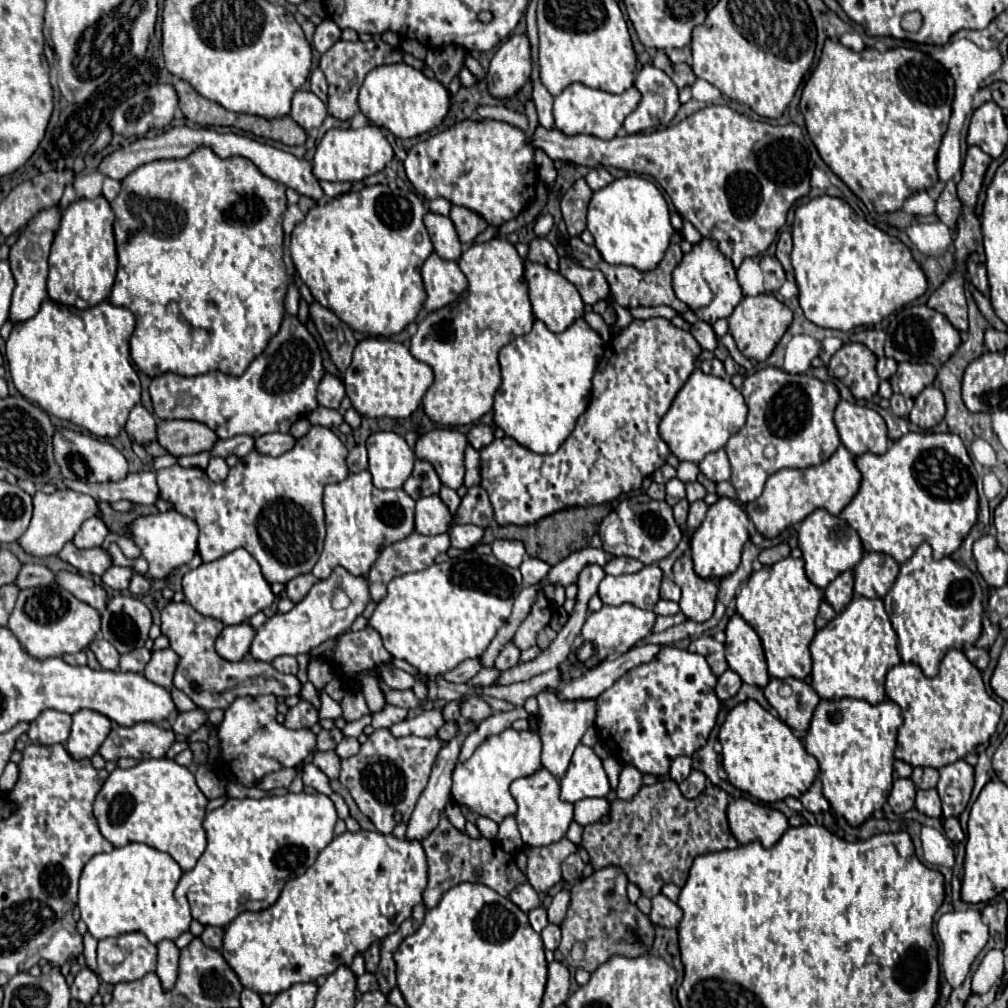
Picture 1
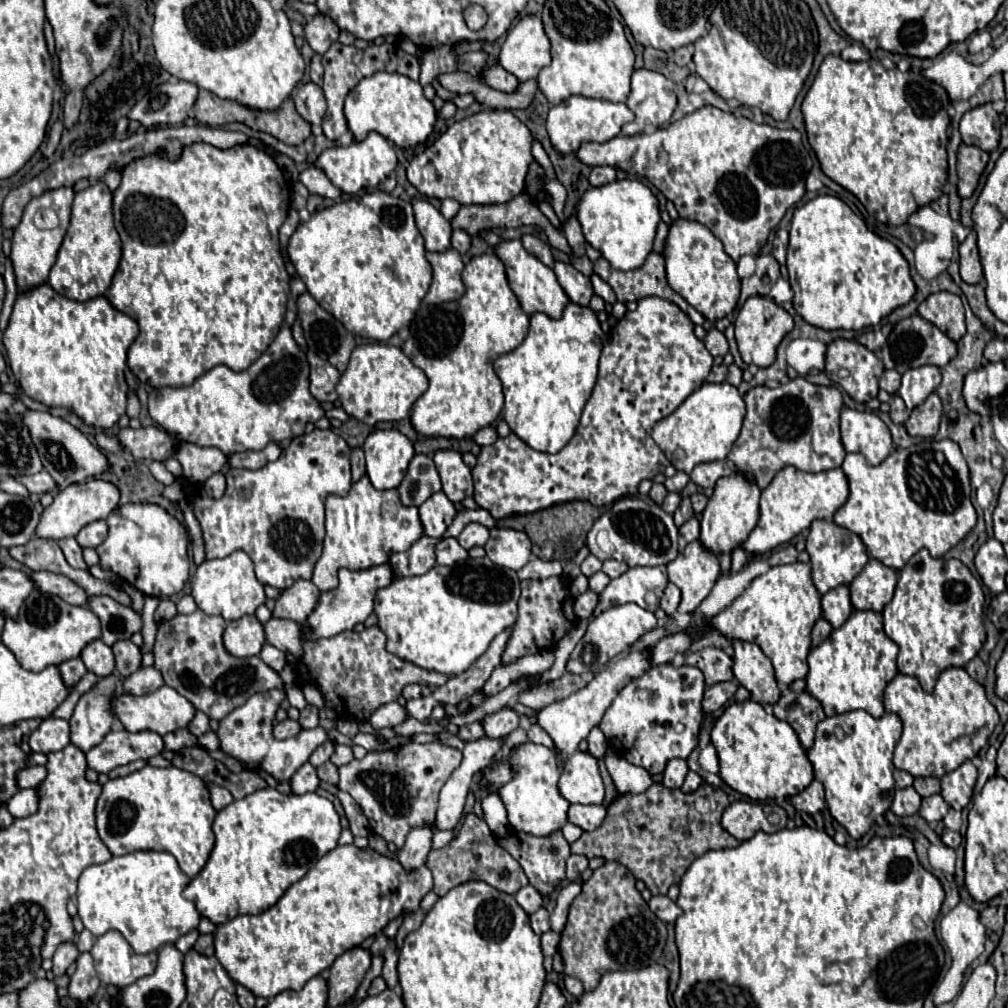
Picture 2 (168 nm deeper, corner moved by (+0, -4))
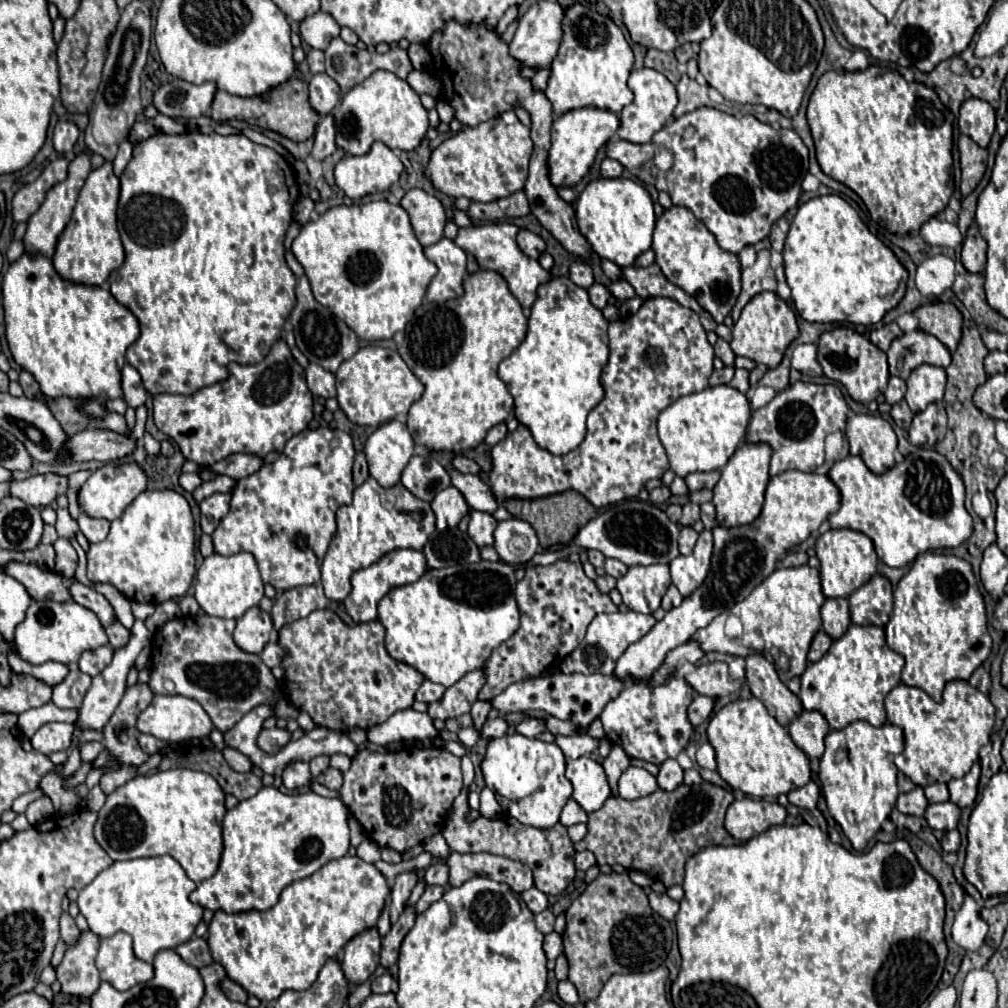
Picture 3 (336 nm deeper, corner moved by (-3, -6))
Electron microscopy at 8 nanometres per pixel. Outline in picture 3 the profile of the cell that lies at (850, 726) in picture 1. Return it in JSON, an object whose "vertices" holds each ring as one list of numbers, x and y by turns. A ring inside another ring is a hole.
{"vertices":[[852,722,842,730,832,730,826,736,826,752,820,760,820,784,826,806,832,818,840,824,842,832,850,840,856,852,868,846,868,840,880,830,882,822,890,816,896,798,896,774,894,756,904,750,902,730,894,724,874,728,868,722]]}

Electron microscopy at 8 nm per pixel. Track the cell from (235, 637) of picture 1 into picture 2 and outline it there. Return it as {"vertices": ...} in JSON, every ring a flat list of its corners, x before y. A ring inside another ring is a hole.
{"vertices":[[255,616,239,618,237,622,229,622,223,634,223,644,227,652,235,658,247,658,261,652,265,644,263,626]]}

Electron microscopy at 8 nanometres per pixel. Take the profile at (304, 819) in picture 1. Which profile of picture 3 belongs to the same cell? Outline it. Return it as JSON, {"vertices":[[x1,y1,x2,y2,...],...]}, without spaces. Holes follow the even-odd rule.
{"vertices":[[262,788,256,796,242,800,236,808,228,810,222,822,224,852,218,872,200,882,190,894,190,900,210,908,224,910,228,914,246,910,268,910,278,902,280,892,294,880,302,880,320,870,326,862,346,856,350,848,350,828,348,828,348,808,340,798,324,798,314,792,304,794,282,794,276,788]]}

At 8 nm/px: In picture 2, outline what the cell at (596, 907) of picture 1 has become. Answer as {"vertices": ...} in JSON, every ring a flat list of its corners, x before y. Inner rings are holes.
{"vertices":[[605,862,601,868,593,870,593,876,587,882,583,882,581,894,573,900,565,930,561,932,559,952,565,962,565,974,581,980,585,990,589,992,593,990,593,986,597,986,601,974,609,970,637,970,655,964,663,954,665,940,667,940,665,922,661,922,643,902,641,894,635,888,633,874,619,862]]}

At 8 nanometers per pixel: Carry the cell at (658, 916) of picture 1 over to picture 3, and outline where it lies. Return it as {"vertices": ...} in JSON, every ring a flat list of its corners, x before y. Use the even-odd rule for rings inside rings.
{"vertices":[[650,892,648,898,650,898,650,906,654,912,658,912,666,920,674,920,678,912,678,902,674,902,668,894,656,894,656,892]]}

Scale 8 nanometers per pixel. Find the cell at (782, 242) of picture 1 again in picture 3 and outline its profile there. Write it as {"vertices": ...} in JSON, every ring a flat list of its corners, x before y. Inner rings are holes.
{"vertices":[[782,216,780,220,776,220,774,222,774,226,772,226,772,230,770,230,770,244,772,244,772,248,774,250,778,250,778,252,782,252,782,248,784,248,784,240,786,240,786,234,788,234,788,220]]}

